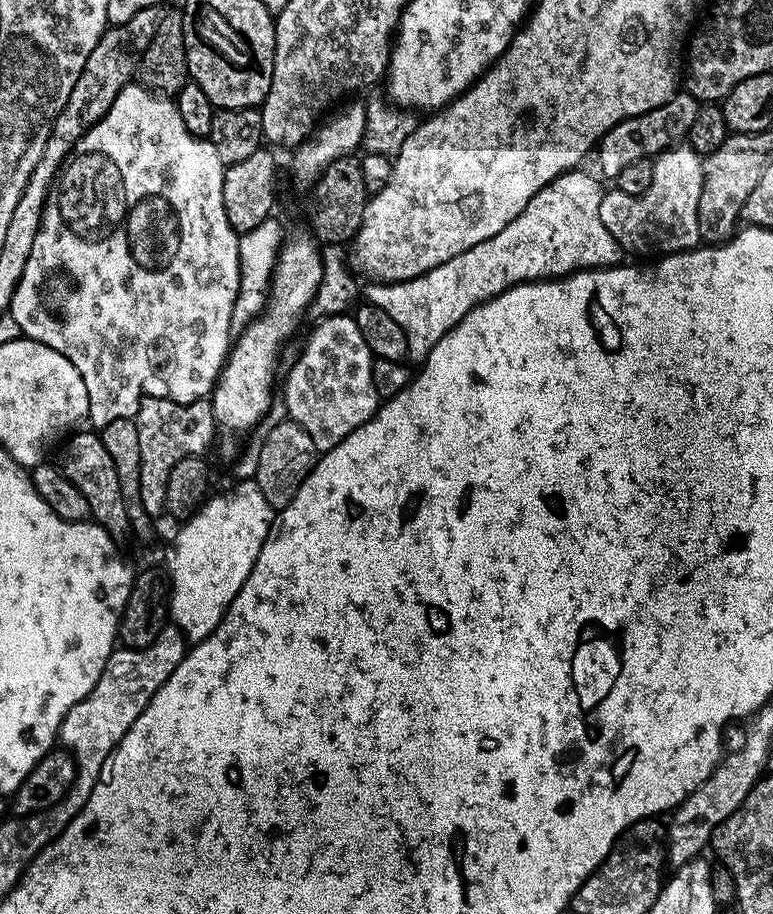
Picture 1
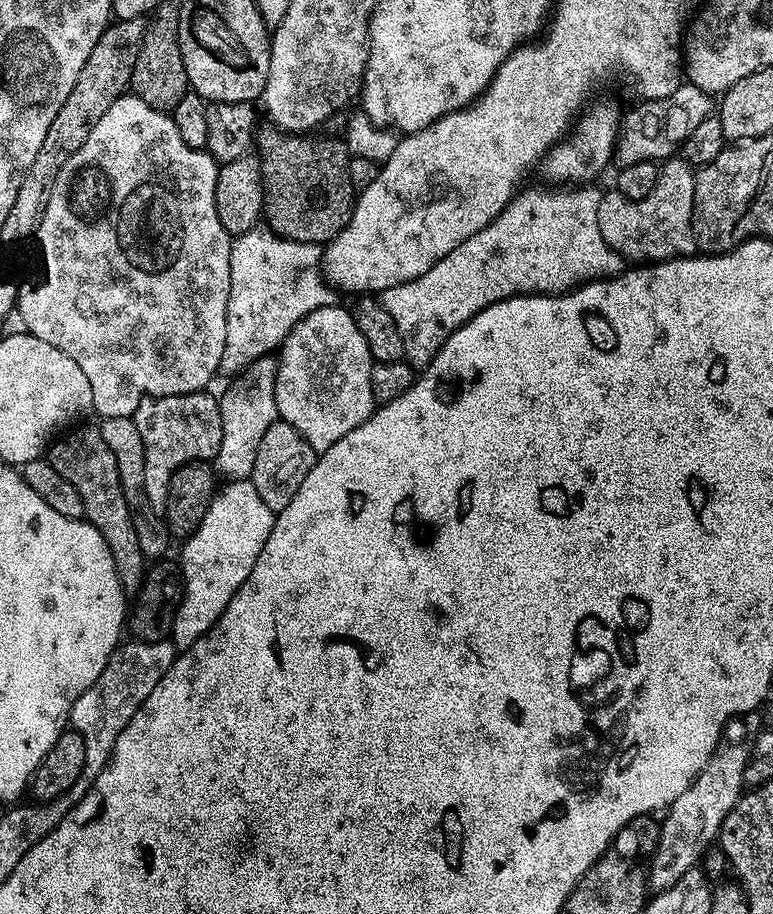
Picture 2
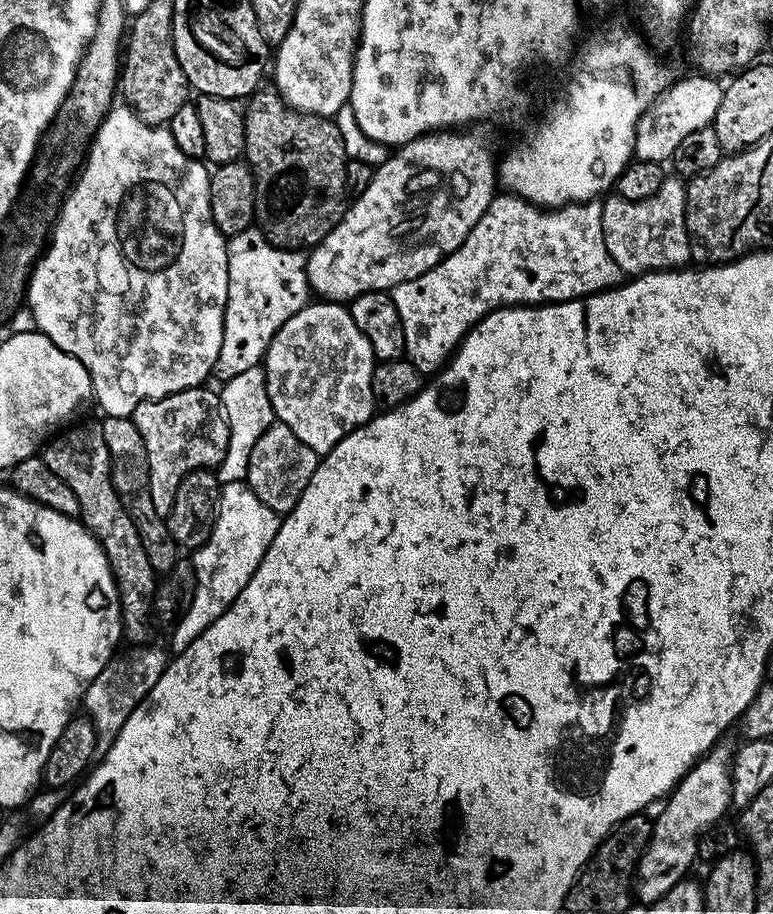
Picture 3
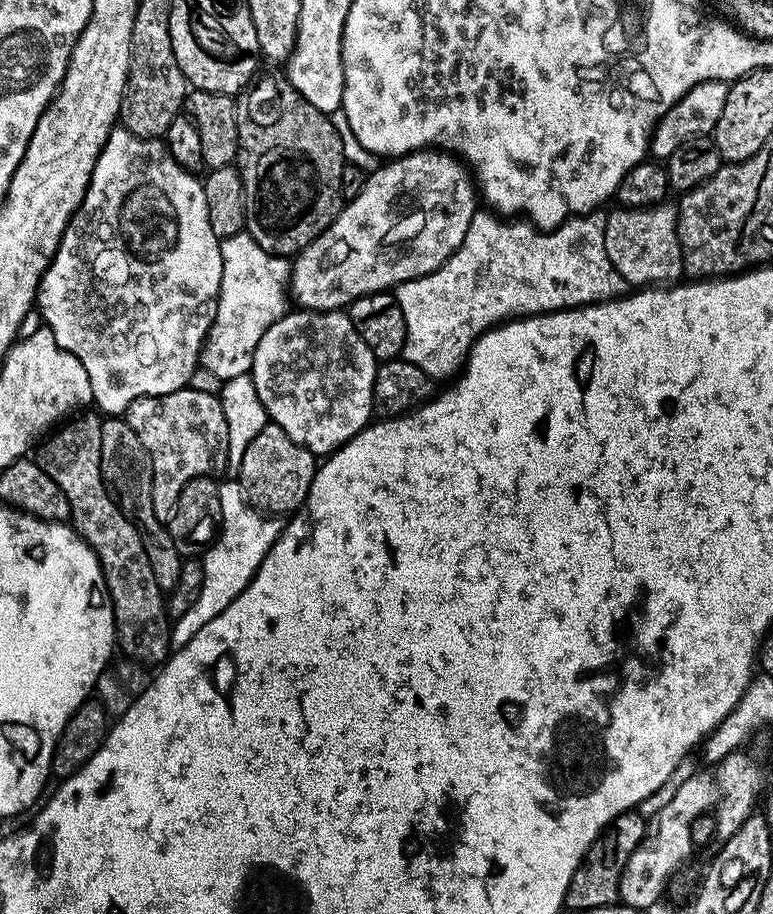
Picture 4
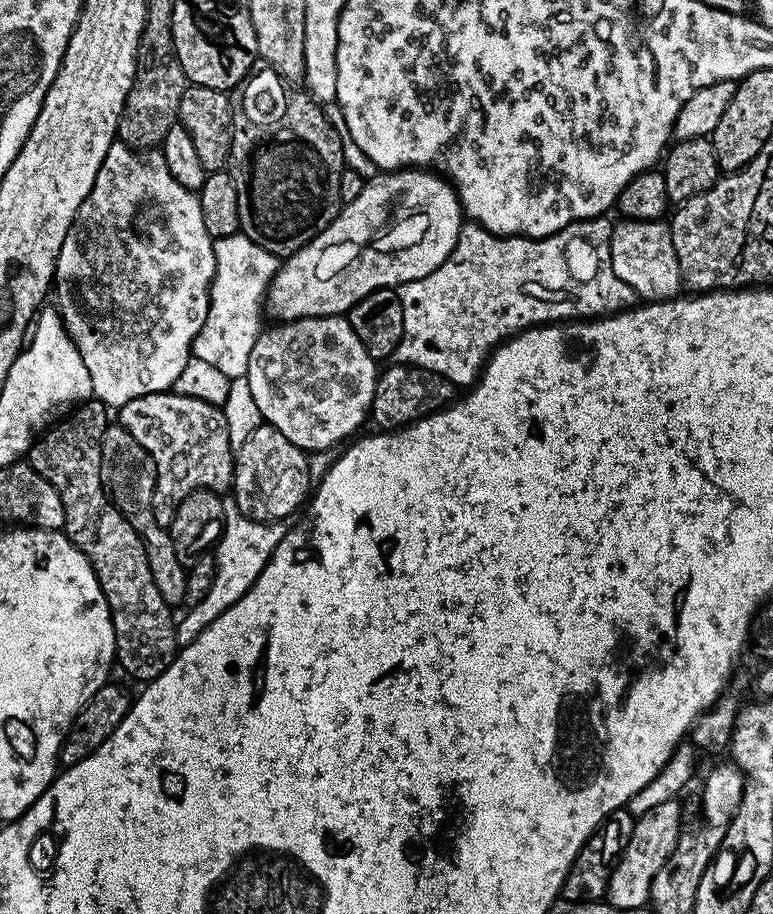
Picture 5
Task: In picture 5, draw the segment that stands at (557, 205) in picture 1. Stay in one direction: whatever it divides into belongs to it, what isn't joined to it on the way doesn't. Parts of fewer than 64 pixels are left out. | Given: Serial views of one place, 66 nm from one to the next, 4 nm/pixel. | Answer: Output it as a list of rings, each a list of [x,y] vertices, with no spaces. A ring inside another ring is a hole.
[[[595,216],[593,220],[574,222],[552,236],[544,236],[541,240],[531,240],[528,236],[495,236],[494,233],[485,230],[481,224],[465,223],[458,234],[455,250],[448,255],[446,262],[442,262],[442,266],[438,266],[438,270],[434,270],[434,274],[426,274],[426,278],[418,278],[414,282],[399,285],[404,333],[402,342],[396,348],[395,363],[412,364],[415,368],[437,372],[457,386],[471,386],[476,383],[488,357],[492,354],[492,349],[526,328],[542,324],[594,320],[601,316],[612,316],[616,312],[625,312],[627,308],[637,303],[638,297],[634,290],[630,290],[630,286],[626,286],[626,282],[622,282],[622,278],[618,278],[618,274],[614,274],[614,266],[610,262],[610,238],[613,227],[613,221],[608,221],[608,218],[604,216]]]

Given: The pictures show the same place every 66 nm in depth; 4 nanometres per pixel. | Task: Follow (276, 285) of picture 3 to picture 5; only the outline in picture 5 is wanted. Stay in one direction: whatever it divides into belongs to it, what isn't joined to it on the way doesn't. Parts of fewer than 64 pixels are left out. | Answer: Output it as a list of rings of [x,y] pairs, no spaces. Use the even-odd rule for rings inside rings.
[[[242,234],[218,238],[212,241],[212,245],[214,246],[216,269],[210,286],[210,306],[206,314],[206,322],[202,322],[202,330],[198,330],[192,343],[192,355],[214,366],[230,380],[234,380],[248,374],[250,350],[254,350],[254,342],[260,337],[262,325],[265,323],[263,320],[266,320],[266,297],[268,287],[276,276],[278,258],[270,250],[262,250],[258,242]]]

